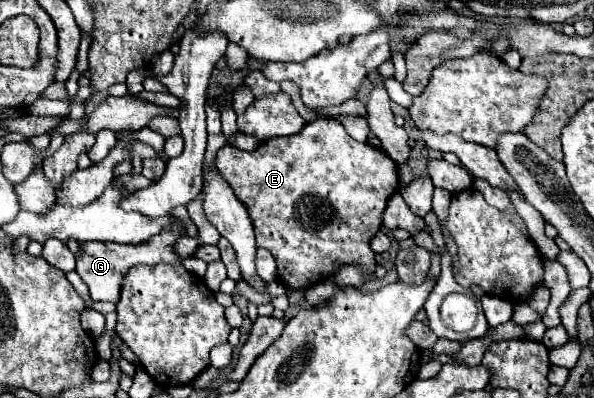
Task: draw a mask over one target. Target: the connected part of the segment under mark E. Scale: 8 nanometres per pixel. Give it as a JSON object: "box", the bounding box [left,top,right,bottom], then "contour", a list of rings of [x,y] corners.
{"box":[216,118,400,290],"contour":[[[316,118],[298,134],[266,140],[254,152],[244,152],[226,144],[218,150],[216,166],[236,198],[248,208],[256,244],[270,250],[276,258],[276,280],[282,286],[306,290],[334,274],[342,264],[358,264],[364,272],[376,268],[370,240],[382,226],[382,212],[388,198],[400,186],[396,162],[382,148],[350,138],[336,118]]]}

